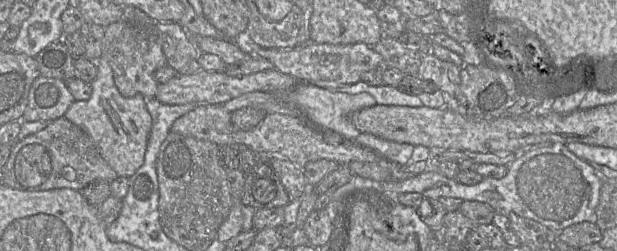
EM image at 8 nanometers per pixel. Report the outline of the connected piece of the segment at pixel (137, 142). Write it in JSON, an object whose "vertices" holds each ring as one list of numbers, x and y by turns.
{"vertices":[[100,57,97,61,97,75,91,82,92,95,88,100,73,101,64,114,72,123,83,129,97,146,101,156,110,167,121,177,132,176,144,163,148,138,152,127,152,118,146,108,146,99,141,94,133,97,124,97,118,91,112,69,106,58]]}

